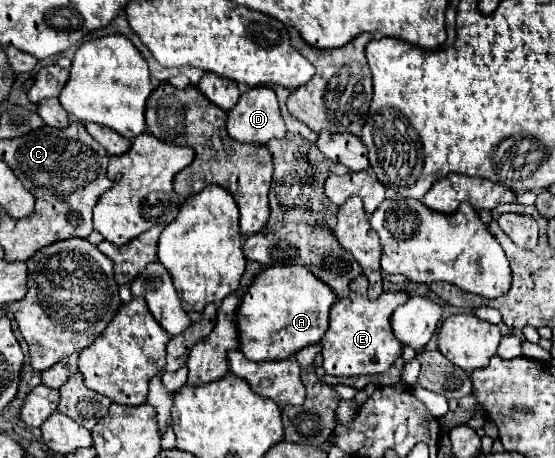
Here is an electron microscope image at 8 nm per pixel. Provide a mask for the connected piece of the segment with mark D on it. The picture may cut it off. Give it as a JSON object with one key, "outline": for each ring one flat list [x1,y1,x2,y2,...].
{"outline":[[249,88,227,116,227,132,239,142,267,144,271,138,285,138,287,134,273,88]]}

